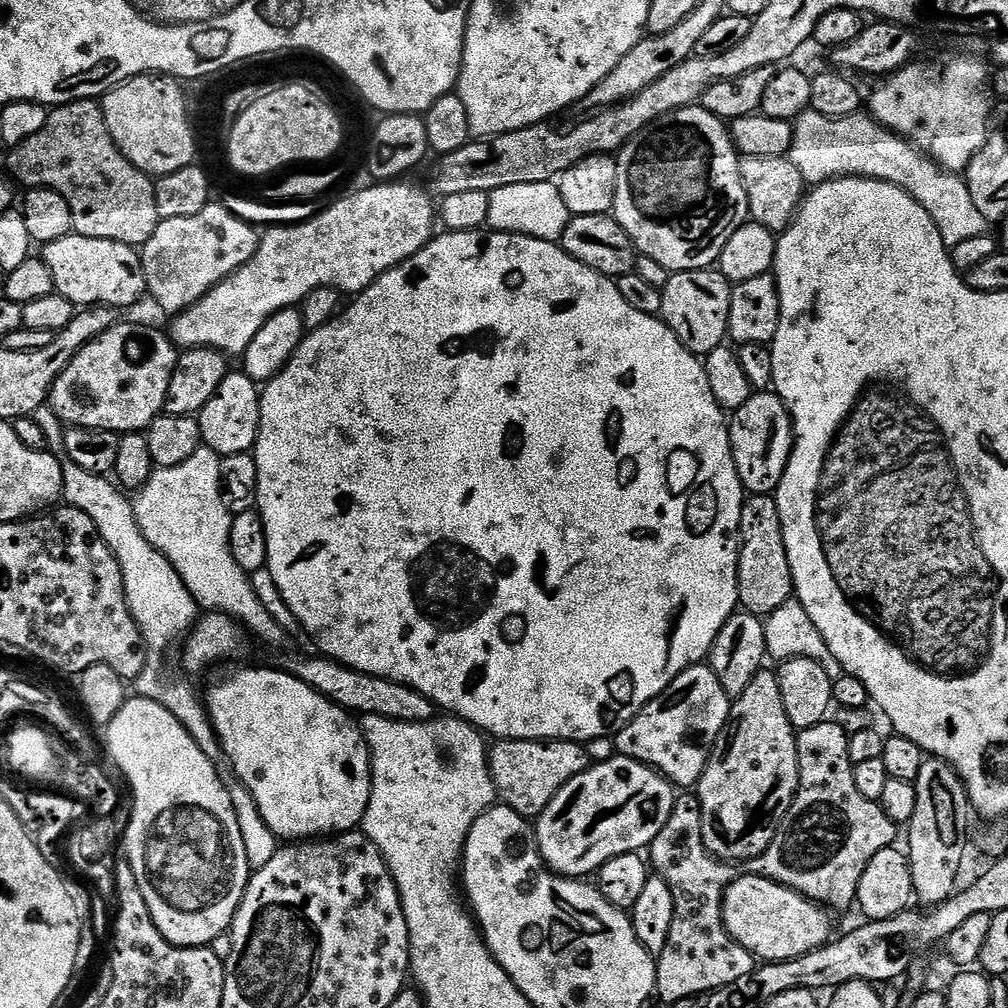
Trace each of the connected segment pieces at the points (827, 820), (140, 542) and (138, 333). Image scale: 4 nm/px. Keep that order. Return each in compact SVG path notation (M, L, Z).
M825 722L818 726L810 726L809 728L799 729L796 745L798 746L798 766L800 767L800 785L796 791L794 802L790 806L790 810L786 814L786 818L782 822L782 826L778 830L778 834L774 838L774 842L762 855L753 860L747 861L746 868L749 873L765 876L767 880L772 880L776 884L784 884L788 888L792 888L795 892L800 892L808 900L814 900L817 904L829 909L848 908L856 904L856 891L858 890L858 882L862 882L862 870L866 870L866 866L870 862L870 858L874 858L874 854L878 854L878 850L886 850L893 847L897 843L896 832L898 826L886 814L886 810L879 802L870 798L862 798L862 794L858 794L858 786L854 786L854 765L850 760L850 750L848 749L850 733L842 730L842 726L838 722Z
M71 462L64 464L63 503L67 507L82 510L82 514L90 514L90 522L98 526L98 534L102 534L114 558L118 558L126 602L140 637L144 639L145 649L149 653L164 652L176 643L177 647L192 631L192 625L198 619L198 609L174 566L170 566L163 554L146 542L132 509L132 500L123 495L127 496L107 475L99 476L90 470L82 470L82 466Z
M118 322L115 327L90 341L72 359L70 366L62 370L60 377L52 383L50 407L61 422L74 428L93 428L117 434L143 433L164 412L166 390L170 390L170 378L174 374L177 355L176 345L158 329Z

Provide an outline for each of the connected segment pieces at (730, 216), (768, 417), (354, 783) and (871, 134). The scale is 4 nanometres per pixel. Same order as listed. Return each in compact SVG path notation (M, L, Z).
M689 106L679 108L676 112L671 112L660 117L659 121L647 128L643 128L638 135L630 138L624 143L618 155L615 157L616 169L618 170L618 190L614 194L614 206L611 215L626 230L626 234L635 244L637 253L640 256L649 256L658 266L662 266L671 274L674 272L689 272L690 270L702 270L712 268L719 261L722 250L726 242L730 242L734 230L738 230L749 219L748 195L746 186L742 182L740 173L740 161L742 157L732 145L731 131L726 127L725 121L719 120L714 114L710 114L703 106Z
M772 390L753 391L746 406L731 413L728 433L734 462L740 480L744 483L745 493L758 496L775 493L786 474L794 443L792 416L782 397Z
M240 668L237 672L229 674L225 680L220 680L206 694L206 707L208 718L211 720L216 736L224 751L223 759L232 763L236 771L235 779L250 790L254 802L258 802L258 810L270 826L274 835L284 842L304 842L309 838L328 838L333 834L343 834L359 829L364 822L366 806L370 802L370 790L372 789L372 757L368 754L368 744L364 741L364 734L360 731L360 725L345 708L340 708L334 702L330 702L322 694L318 694L306 682L302 682L297 676L276 668Z
M811 110L803 112L794 122L792 149L787 157L798 166L798 174L802 174L808 186L824 184L838 176L866 176L898 186L913 196L930 218L934 218L934 226L938 226L942 242L950 250L960 242L978 238L989 231L986 218L982 218L970 199L968 181L963 175L947 172L904 137L889 132L871 115L857 114L835 120Z

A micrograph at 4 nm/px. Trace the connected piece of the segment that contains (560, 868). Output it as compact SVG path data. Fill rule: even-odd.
M616 754L613 757L613 760L604 760L601 764L593 763L585 772L566 782L535 821L536 844L544 863L558 876L588 878L591 872L592 875L599 873L600 867L610 862L610 858L618 858L618 854L647 849L654 838L658 838L674 810L678 792L666 777L650 765L631 760L629 756Z

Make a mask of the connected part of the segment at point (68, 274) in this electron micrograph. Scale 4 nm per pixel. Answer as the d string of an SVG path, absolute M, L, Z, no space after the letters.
M75 234L43 245L42 258L54 274L56 292L77 306L128 308L146 296L146 278L140 252L133 245L86 238Z

